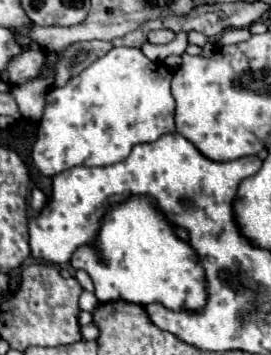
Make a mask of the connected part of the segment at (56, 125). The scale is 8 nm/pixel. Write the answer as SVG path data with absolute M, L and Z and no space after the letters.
M115 48L115 50L109 50L103 58L95 60L89 68L85 68L81 74L69 78L69 82L61 88L51 88L47 92L47 104L45 104L45 112L43 112L43 118L39 122L37 142L33 144L33 162L35 166L45 174L45 176L55 176L63 170L69 170L73 166L109 166L109 164L115 164L115 162L121 162L129 156L131 148L135 144L143 144L143 142L155 142L159 140L163 134L171 134L175 132L175 98L171 94L171 70L163 64L163 62L151 62L139 48Z

